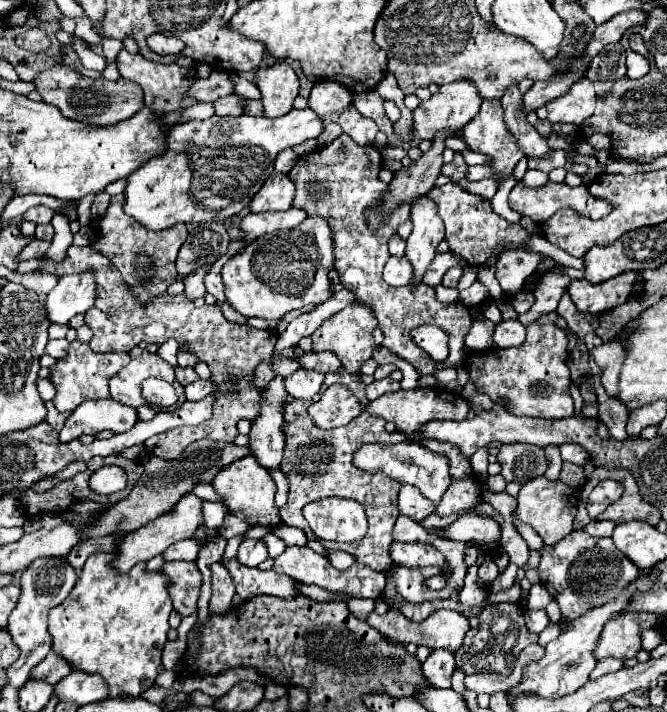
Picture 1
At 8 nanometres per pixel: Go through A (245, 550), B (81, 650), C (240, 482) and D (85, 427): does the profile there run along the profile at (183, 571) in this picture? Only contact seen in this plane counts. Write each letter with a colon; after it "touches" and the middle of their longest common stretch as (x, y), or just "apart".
A: apart
B: touches (168, 588)
C: apart
D: apart

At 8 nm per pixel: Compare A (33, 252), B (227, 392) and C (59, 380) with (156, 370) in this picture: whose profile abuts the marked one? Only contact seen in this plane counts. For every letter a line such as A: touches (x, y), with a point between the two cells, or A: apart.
A: apart
B: touches (135, 346)
C: touches (117, 373)

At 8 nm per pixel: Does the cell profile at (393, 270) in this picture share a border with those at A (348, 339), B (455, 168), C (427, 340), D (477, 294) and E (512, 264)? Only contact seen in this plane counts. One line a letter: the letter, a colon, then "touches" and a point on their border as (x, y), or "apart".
A: apart
B: apart
C: apart
D: apart
E: apart

